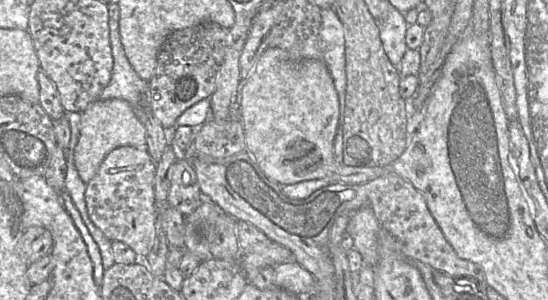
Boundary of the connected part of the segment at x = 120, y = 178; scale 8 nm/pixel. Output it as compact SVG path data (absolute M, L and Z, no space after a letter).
M122 146L105 157L85 191L87 211L92 222L110 240L129 245L140 259L148 255L156 238L155 174L156 163L147 149Z

